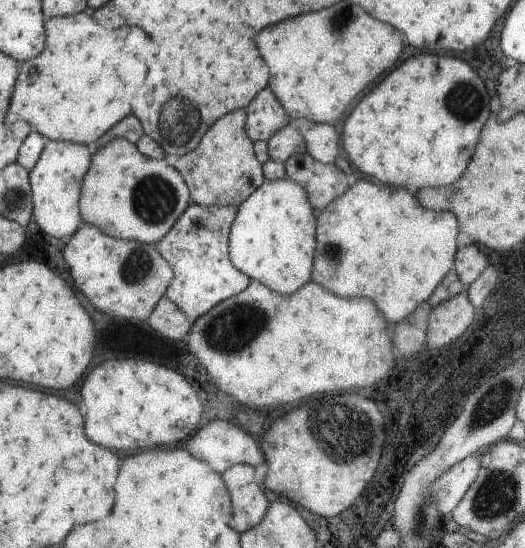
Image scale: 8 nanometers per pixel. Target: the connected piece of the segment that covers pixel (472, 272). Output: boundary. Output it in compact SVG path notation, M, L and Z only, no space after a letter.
M472 242L458 248L453 268L466 288L481 275L486 266L488 266L488 256L484 248Z

